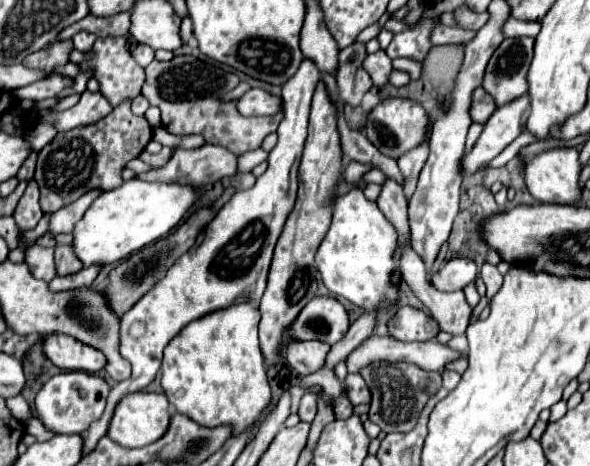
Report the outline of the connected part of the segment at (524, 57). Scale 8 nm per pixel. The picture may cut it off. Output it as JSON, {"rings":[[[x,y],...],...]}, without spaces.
{"rings":[[[505,38],[493,52],[483,88],[493,96],[497,106],[505,106],[527,94],[525,74],[533,58],[533,42],[533,38]]]}

